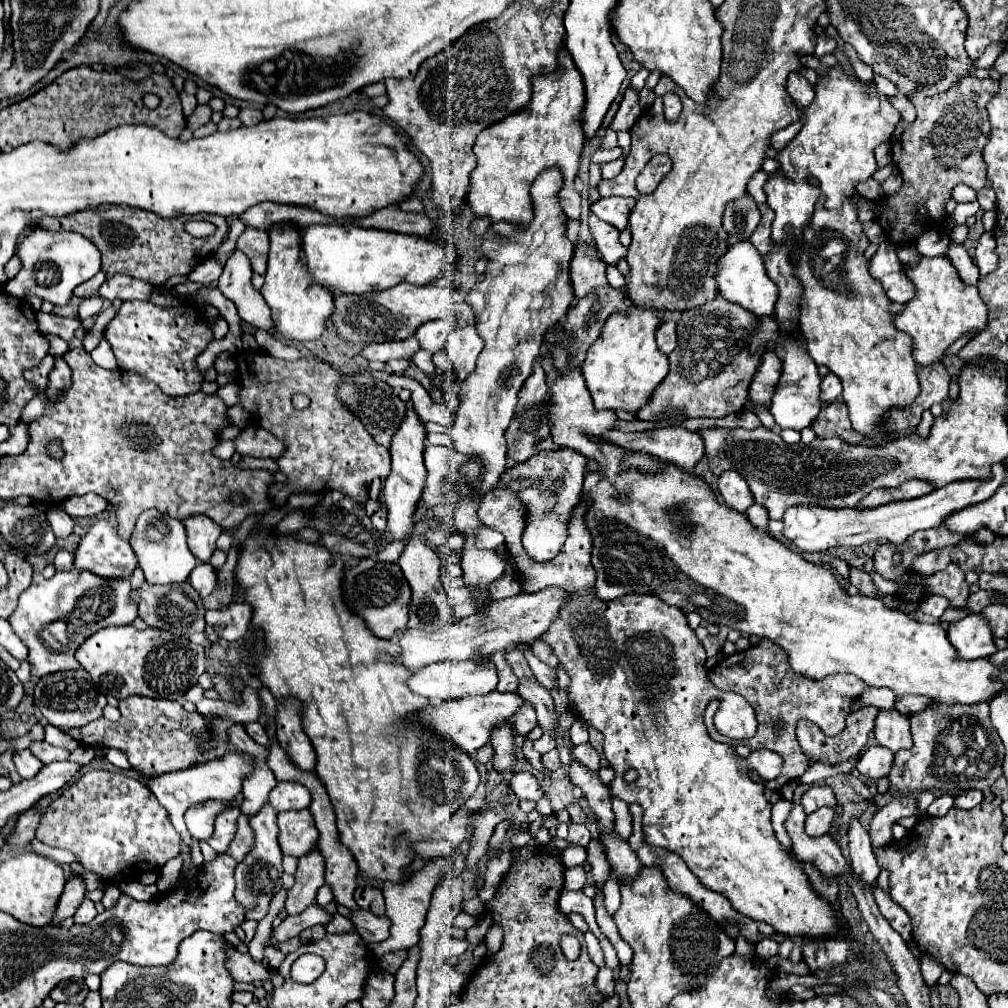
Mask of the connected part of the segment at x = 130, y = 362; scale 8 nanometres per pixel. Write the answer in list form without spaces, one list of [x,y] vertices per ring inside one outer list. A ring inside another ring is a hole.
[[[124,301],[116,317],[106,327],[104,337],[110,343],[120,369],[134,369],[136,373],[152,379],[168,397],[184,397],[200,391],[204,377],[196,367],[196,357],[214,337],[196,305],[180,303],[164,309],[150,301]]]

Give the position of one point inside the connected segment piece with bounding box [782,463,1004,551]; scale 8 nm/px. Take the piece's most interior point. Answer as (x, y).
(810, 528)

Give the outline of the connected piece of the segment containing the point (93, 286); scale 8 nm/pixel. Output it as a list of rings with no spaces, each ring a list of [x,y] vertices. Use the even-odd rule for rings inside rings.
[[[100,271],[98,275],[94,275],[90,281],[78,285],[74,289],[74,295],[76,297],[92,297],[92,295],[98,295],[98,289],[100,289],[102,283],[104,283],[104,271]]]

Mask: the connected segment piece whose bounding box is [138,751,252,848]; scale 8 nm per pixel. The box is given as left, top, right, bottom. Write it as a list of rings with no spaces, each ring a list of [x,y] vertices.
[[[230,751],[226,757],[216,759],[216,761],[208,761],[208,763],[198,763],[192,765],[190,769],[180,769],[178,773],[162,773],[162,777],[138,777],[142,779],[142,783],[146,783],[146,787],[156,795],[156,799],[166,807],[166,811],[170,813],[170,819],[175,829],[178,829],[181,839],[186,845],[191,847],[191,835],[188,831],[184,813],[188,807],[208,801],[208,799],[232,799],[240,793],[242,789],[242,777],[252,769],[252,761],[248,757],[244,757],[238,751]]]

